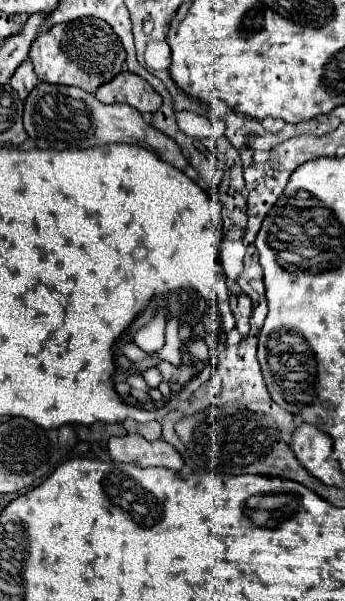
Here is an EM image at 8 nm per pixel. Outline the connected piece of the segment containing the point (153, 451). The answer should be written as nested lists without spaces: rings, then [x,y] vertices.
[[[140,435],[110,437],[108,453],[114,461],[134,463],[142,467],[166,467],[174,471],[180,471],[184,467],[182,455],[164,439],[146,441]]]

